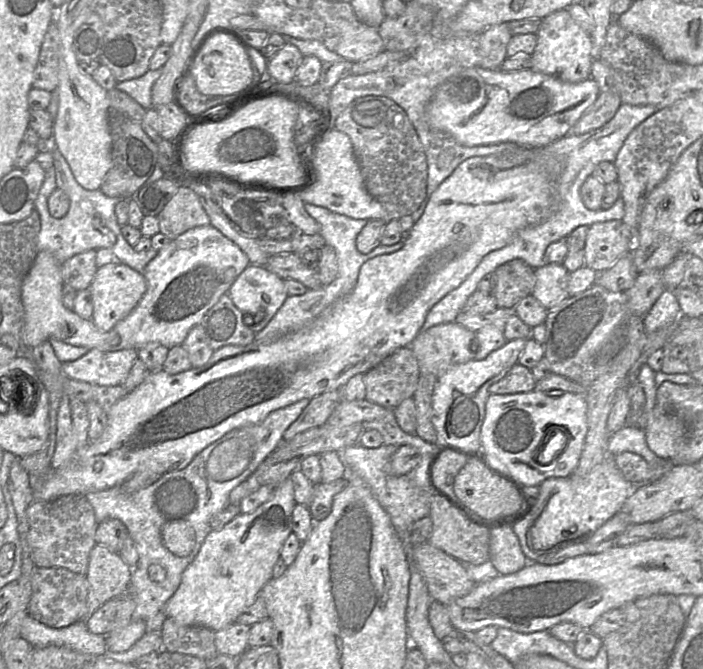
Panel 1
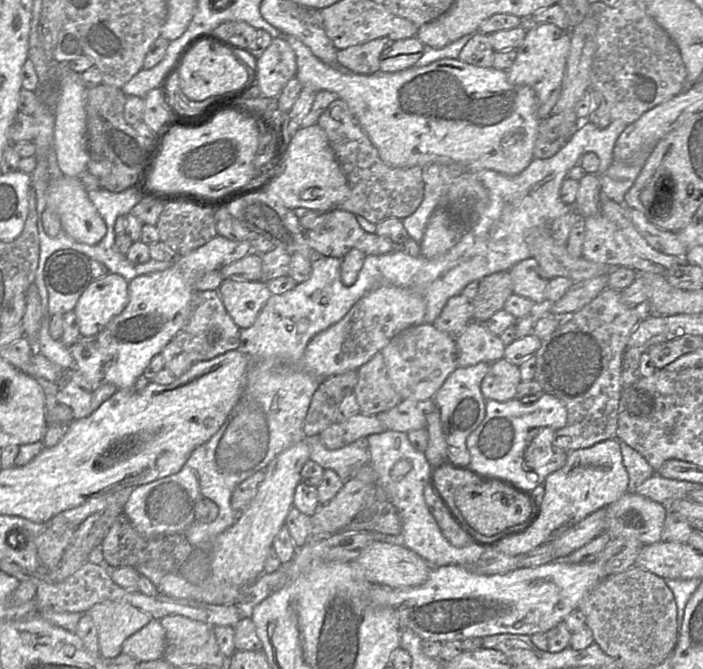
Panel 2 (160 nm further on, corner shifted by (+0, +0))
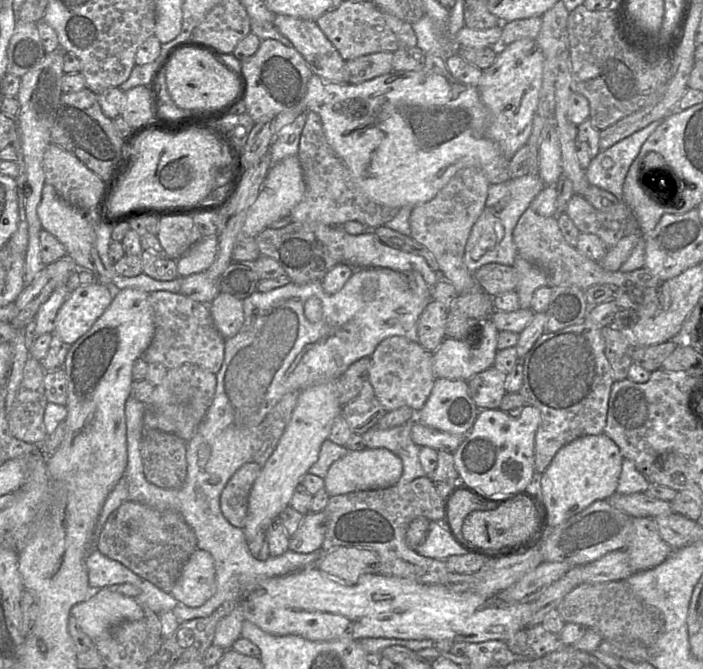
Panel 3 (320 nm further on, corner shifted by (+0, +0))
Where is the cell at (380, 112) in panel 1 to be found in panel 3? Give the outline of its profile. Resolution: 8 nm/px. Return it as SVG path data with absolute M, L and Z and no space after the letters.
M314 111L307 112L298 157L302 167L305 192L302 200L290 213L293 222L342 226L346 222L357 221L369 231L373 231L377 227L384 226L398 214L399 208L375 203L355 184L348 168L328 145L321 117Z

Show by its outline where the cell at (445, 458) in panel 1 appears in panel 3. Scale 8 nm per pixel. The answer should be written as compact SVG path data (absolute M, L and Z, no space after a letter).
M463 487L458 488L450 498L447 506L447 523L452 535L470 552L483 555L483 549L472 545L462 535L462 526L466 516L474 510L492 510L497 504L482 498Z

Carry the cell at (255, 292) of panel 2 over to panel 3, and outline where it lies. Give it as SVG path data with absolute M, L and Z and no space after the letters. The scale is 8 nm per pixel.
M219 293L209 304L209 309L219 333L225 340L236 335L243 326L243 300L227 293Z

